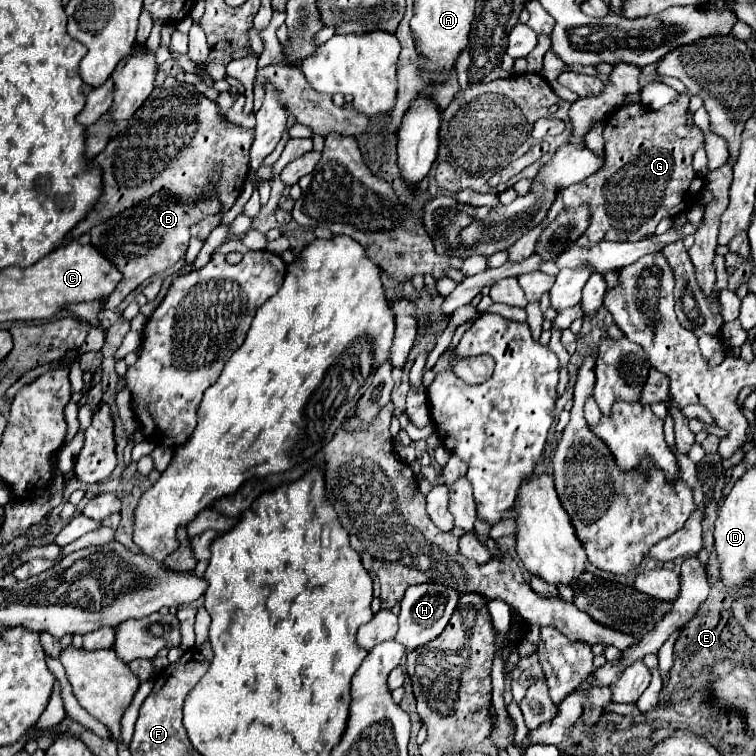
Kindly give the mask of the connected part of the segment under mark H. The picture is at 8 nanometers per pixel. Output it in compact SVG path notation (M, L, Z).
M421 583L421 585L411 585L405 591L405 597L401 601L401 611L399 611L399 631L395 641L405 647L405 651L413 651L435 637L443 633L447 627L455 607L459 601L459 593L453 591L451 587L439 585L439 583Z

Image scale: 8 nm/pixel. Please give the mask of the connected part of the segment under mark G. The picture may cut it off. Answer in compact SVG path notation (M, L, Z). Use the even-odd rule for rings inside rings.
M679 95L677 103L665 105L665 107L659 109L659 111L651 111L651 109L647 109L645 105L623 105L621 109L617 109L617 111L607 119L605 129L603 129L603 137L605 137L605 165L597 171L597 175L589 177L589 179L585 179L585 181L581 181L581 183L577 183L577 185L571 185L571 187L565 189L565 193L563 193L565 207L577 207L579 203L587 203L587 205L591 207L591 231L587 231L587 233L581 237L583 247L587 247L587 245L597 245L597 243L603 241L603 239L609 239L609 241L641 241L641 239L645 239L645 237L649 237L649 235L655 233L655 227L659 225L661 219L665 219L665 217L675 217L675 215L683 213L687 207L691 207L691 205L695 203L697 195L699 195L701 189L703 189L703 179L701 179L699 173L695 173L695 169L693 169L691 163L693 163L693 153L703 145L705 137L703 137L703 133L701 133L699 127L693 127L693 129L687 127L687 119L685 119L685 109L687 109L687 107L689 107L689 97L687 97L687 95Z

